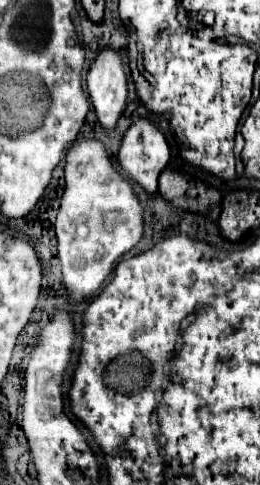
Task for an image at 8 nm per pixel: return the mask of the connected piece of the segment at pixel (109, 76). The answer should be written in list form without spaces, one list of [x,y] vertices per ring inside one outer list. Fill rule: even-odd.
[[[101,50],[87,74],[87,86],[101,126],[115,130],[127,98],[127,78],[117,52]]]

